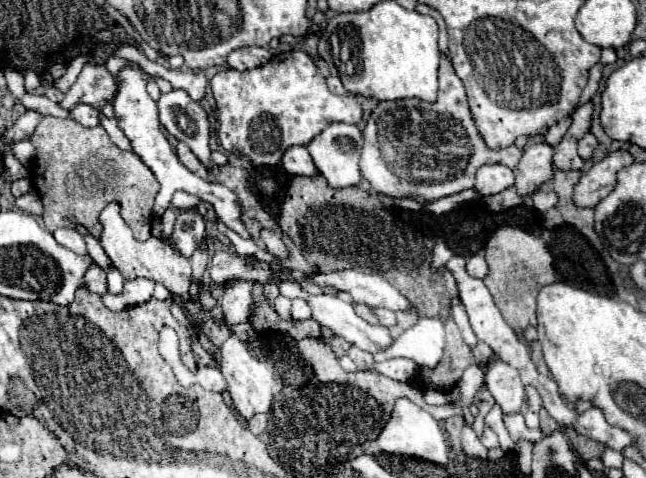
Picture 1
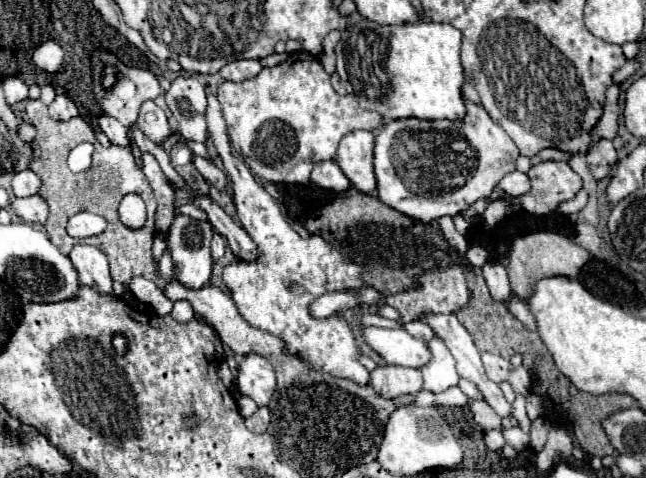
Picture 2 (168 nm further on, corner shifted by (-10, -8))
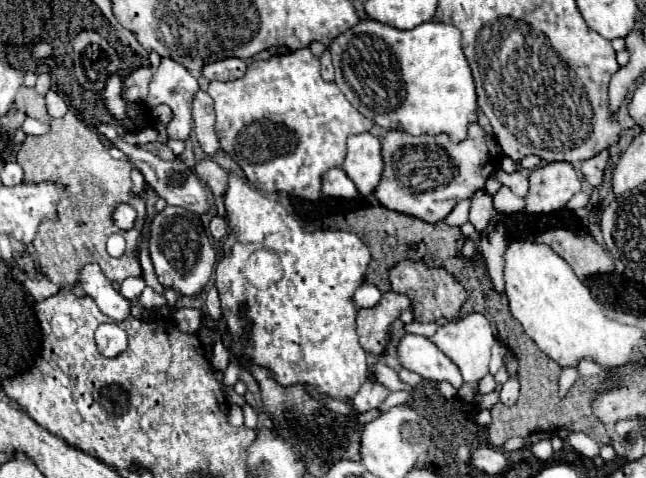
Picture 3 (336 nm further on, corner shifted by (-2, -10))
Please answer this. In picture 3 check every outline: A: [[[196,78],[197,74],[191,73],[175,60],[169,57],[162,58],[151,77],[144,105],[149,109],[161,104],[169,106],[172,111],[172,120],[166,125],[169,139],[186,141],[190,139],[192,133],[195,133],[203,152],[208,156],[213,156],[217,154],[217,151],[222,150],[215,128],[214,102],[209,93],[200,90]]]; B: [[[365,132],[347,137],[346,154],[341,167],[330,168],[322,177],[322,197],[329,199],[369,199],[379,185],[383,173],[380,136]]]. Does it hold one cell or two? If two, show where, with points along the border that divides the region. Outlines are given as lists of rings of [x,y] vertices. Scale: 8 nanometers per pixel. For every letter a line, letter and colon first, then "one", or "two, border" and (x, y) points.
A: two, border (199, 88), (192, 97), (191, 103), (194, 132)
B: two, border (341, 167), (342, 171), (354, 183), (359, 196)

